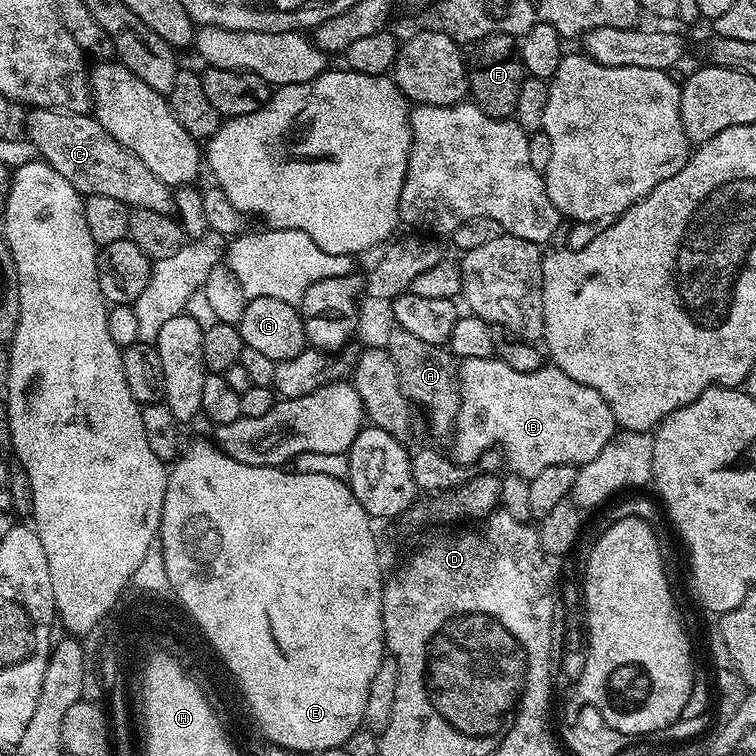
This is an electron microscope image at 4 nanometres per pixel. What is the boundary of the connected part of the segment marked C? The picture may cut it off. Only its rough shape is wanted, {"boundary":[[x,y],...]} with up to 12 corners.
{"boundary":[[33,108],[28,136],[74,190],[171,213],[174,192],[95,115]]}

